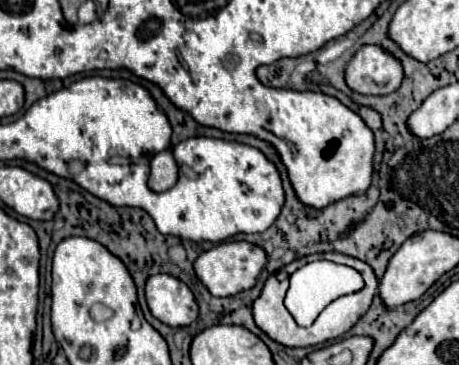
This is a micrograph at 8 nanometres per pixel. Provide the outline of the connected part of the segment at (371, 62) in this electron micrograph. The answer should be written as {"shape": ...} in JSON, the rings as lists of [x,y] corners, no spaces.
{"shape":[[[364,45],[346,65],[346,85],[360,95],[388,95],[402,83],[402,65],[378,45]]]}

